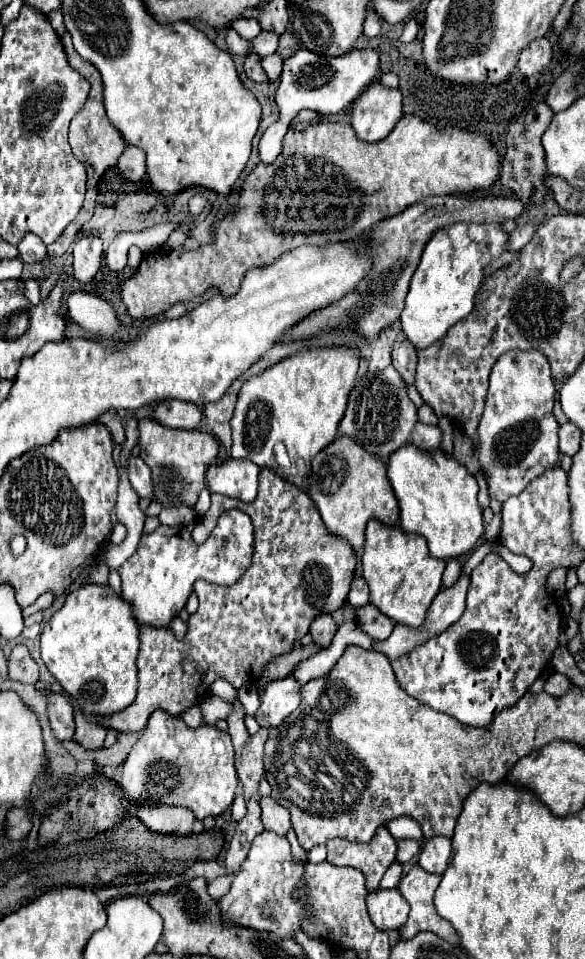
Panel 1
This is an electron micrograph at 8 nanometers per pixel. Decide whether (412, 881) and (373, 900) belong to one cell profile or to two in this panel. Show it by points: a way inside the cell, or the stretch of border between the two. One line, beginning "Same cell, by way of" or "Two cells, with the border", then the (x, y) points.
Two cells, with the border (397, 887), (399, 889), (399, 892), (401, 892), (401, 894), (405, 897), (405, 900), (409, 903), (410, 906), (410, 912), (407, 921), (399, 931)

